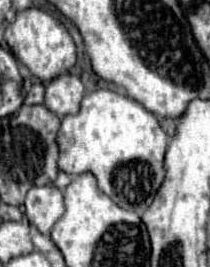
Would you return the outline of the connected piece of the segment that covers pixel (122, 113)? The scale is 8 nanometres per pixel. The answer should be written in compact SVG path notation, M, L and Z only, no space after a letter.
M96 89L84 95L80 111L76 115L66 115L62 119L60 131L56 135L60 157L58 157L58 169L66 171L70 175L78 173L94 173L98 179L98 187L114 199L116 205L122 209L136 209L136 213L142 213L150 207L150 201L154 199L158 187L164 181L164 151L168 145L168 135L160 127L154 113L150 113L146 107L142 107L138 101L120 95L110 89Z

